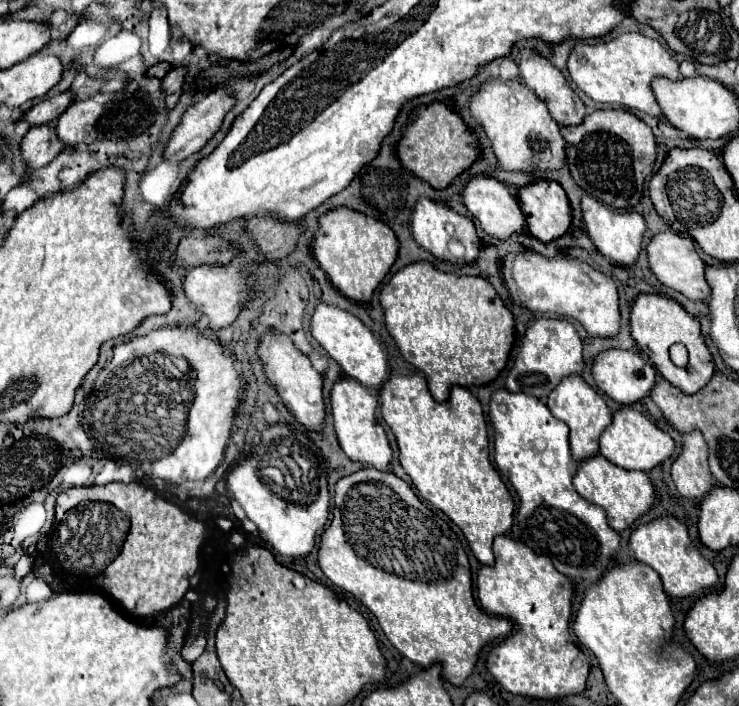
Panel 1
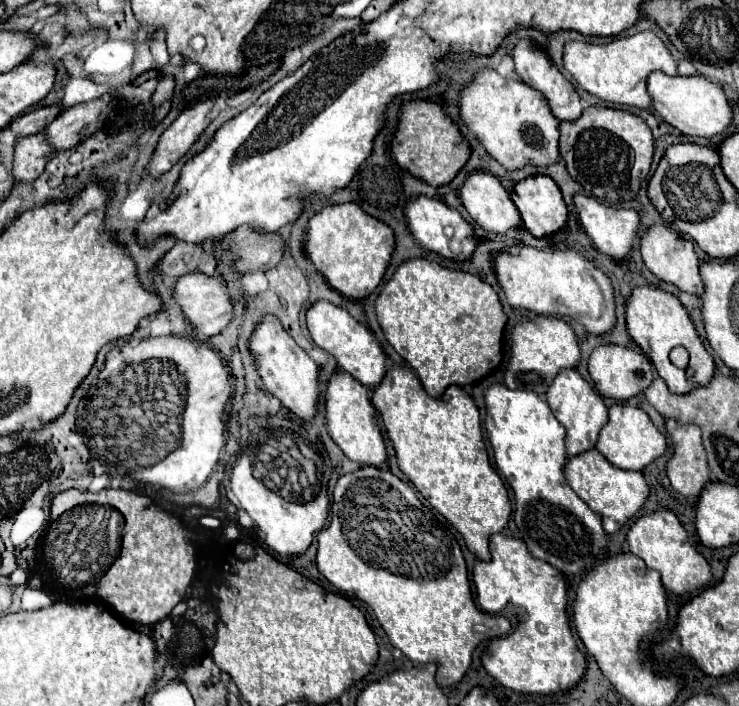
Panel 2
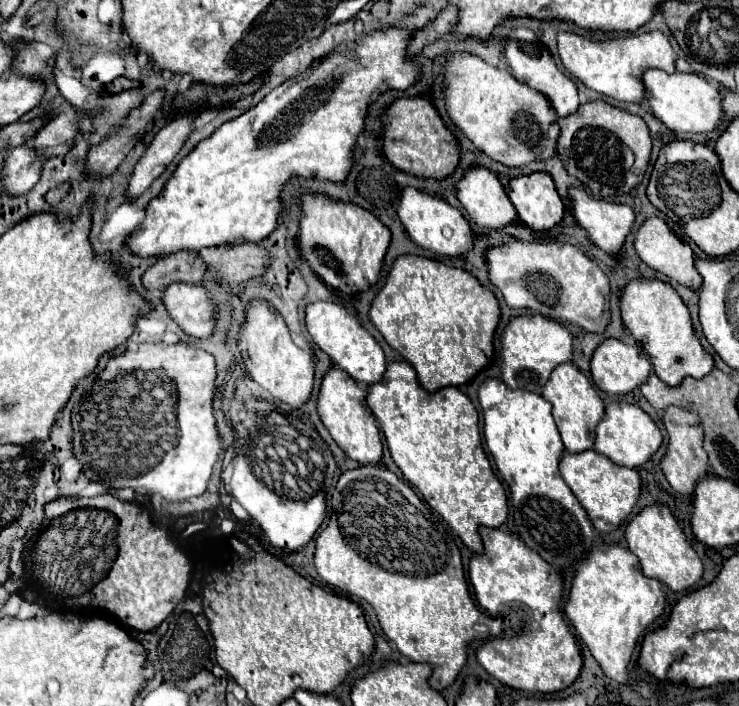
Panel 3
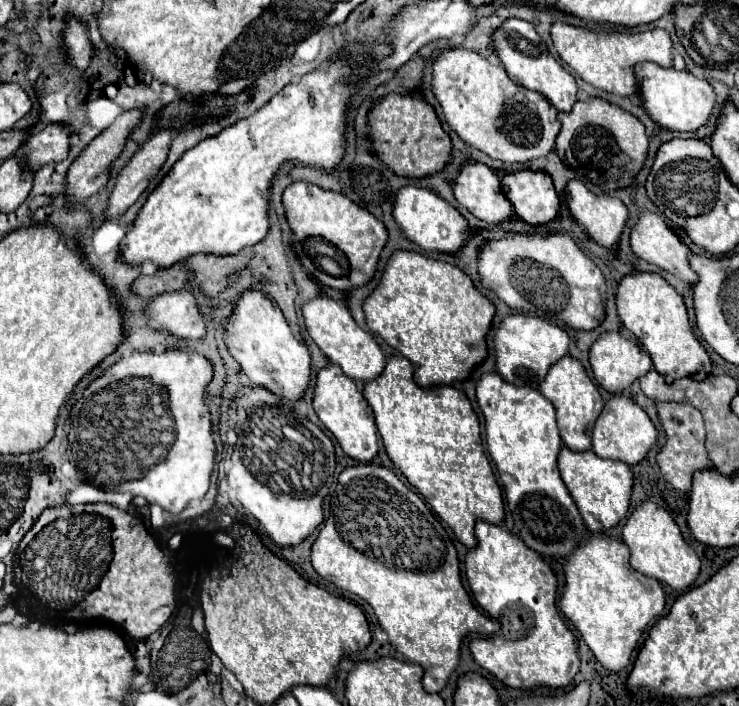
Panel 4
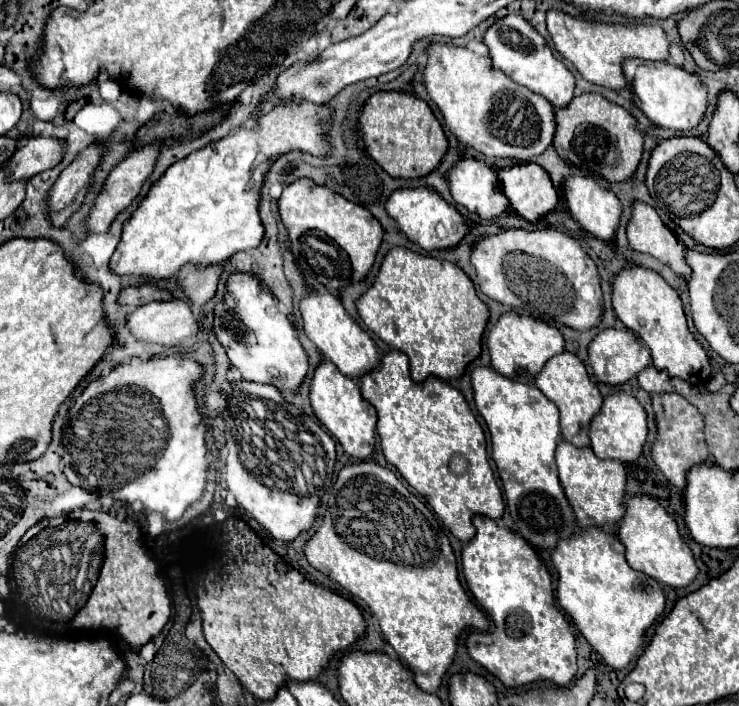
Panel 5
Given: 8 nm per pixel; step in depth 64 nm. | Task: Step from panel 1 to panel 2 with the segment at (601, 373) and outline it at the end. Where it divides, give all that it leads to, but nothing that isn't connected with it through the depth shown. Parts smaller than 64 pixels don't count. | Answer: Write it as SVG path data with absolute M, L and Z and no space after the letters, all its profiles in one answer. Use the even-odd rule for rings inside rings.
M618 344L598 346L588 360L588 372L596 390L602 396L608 396L614 400L628 400L636 396L638 392L648 388L648 384L654 378L654 366L644 356L644 352L638 352L636 348L628 348L628 346L618 346Z

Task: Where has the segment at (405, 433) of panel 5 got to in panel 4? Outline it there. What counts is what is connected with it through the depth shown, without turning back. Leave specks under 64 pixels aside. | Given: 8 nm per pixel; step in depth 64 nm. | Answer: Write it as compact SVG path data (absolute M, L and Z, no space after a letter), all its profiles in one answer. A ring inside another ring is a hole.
M390 356L384 372L378 378L364 384L364 390L362 390L364 398L374 410L376 426L382 436L388 458L406 476L406 480L422 494L422 498L434 508L434 512L454 530L456 538L464 546L472 548L476 544L474 524L478 518L490 524L498 524L504 518L502 490L484 454L478 418L464 392L446 384L422 388L414 382L412 372L414 372L414 366L410 364L410 360L406 360L404 356Z

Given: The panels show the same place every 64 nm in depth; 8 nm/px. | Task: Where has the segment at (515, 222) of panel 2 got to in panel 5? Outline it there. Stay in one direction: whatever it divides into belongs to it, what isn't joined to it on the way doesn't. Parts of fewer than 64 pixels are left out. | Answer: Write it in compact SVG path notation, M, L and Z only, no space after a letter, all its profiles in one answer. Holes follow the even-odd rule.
M458 160L448 174L448 188L460 206L486 220L508 210L508 198L500 188L498 174L480 160Z

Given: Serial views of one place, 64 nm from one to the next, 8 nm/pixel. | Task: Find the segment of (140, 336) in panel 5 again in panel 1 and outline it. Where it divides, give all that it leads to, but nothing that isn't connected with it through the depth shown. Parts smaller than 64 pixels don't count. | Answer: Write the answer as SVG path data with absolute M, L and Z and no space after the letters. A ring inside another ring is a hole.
M208 264L188 270L182 290L184 290L186 298L190 302L194 302L194 308L204 316L204 322L208 322L206 324L208 332L218 332L236 320L240 306L248 298L246 282L244 282L244 274L248 274L248 272L250 272L250 268L240 270L236 266L208 266Z

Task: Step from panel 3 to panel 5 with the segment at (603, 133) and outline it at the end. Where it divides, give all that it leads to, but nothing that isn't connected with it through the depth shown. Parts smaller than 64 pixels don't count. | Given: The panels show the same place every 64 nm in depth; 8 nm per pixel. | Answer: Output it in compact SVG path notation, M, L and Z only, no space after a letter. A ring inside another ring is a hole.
M586 92L582 96L574 96L574 100L568 106L556 108L554 120L556 120L554 148L562 160L588 174L602 176L608 182L622 182L634 174L642 158L644 138L636 128L638 124L636 118L622 106L606 100L600 94Z

